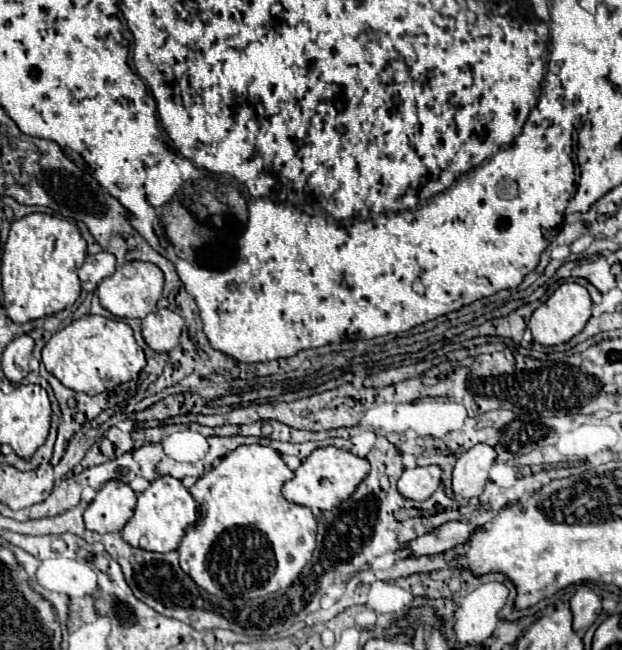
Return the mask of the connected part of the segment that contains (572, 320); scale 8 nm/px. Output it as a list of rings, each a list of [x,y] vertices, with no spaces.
[[[564,282],[542,306],[538,306],[534,310],[534,314],[528,322],[528,328],[532,330],[532,336],[538,344],[544,344],[544,346],[562,344],[562,342],[568,342],[574,334],[582,332],[584,324],[592,316],[590,310],[592,310],[592,300],[590,300],[588,290],[576,282]]]

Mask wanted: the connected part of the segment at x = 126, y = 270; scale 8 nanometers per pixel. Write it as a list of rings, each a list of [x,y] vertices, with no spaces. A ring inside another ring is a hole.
[[[126,262],[116,272],[98,284],[100,304],[118,318],[144,318],[156,310],[156,302],[162,296],[164,274],[152,262]]]

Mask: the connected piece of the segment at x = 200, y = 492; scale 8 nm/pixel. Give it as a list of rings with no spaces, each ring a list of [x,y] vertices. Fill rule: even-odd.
[[[238,446],[226,454],[218,466],[198,478],[190,488],[190,494],[200,502],[206,516],[194,526],[194,534],[186,534],[178,546],[182,570],[206,592],[220,598],[260,598],[288,588],[312,558],[318,528],[310,508],[292,504],[282,496],[282,484],[292,478],[294,472],[270,446]]]

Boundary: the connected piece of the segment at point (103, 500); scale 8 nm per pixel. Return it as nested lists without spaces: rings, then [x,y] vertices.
[[[110,480],[98,490],[96,498],[88,504],[84,512],[84,524],[88,530],[94,530],[98,534],[120,532],[124,524],[132,518],[134,506],[134,490],[120,480]]]

